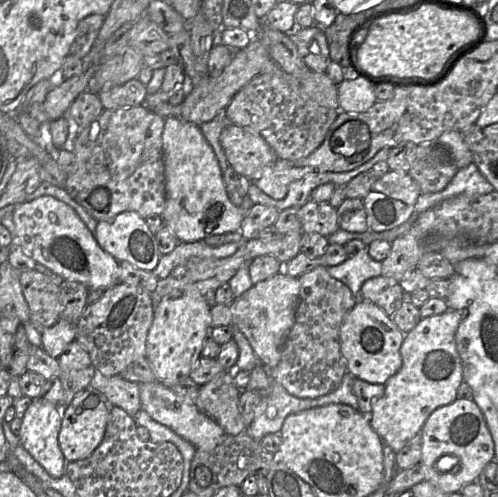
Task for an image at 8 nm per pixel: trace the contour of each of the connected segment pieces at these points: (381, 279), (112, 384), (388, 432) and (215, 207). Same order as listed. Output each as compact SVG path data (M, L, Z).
M381 275L363 283L360 298L372 302L392 317L408 295L398 281Z
M95 371L90 388L104 394L112 406L123 409L131 417L141 410L139 384L127 381L120 375L106 377Z
M448 310L422 318L405 334L400 348L402 367L385 384L384 395L373 403L372 412L368 416L373 430L395 453L421 432L432 412L458 398L457 390L464 378L456 347L456 332L462 319L461 312Z
M178 117L165 119L162 133L165 170L163 224L179 242L190 243L208 236L237 232L245 214L228 199L217 157L199 125Z

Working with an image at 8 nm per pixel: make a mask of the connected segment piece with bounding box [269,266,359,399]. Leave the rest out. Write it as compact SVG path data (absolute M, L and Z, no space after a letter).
M325 266L316 267L298 280L300 293L295 321L284 342L281 359L275 367L269 369L269 373L289 394L298 398L315 399L335 391L347 372L340 349L340 327L346 314L359 299L343 282L330 276Z

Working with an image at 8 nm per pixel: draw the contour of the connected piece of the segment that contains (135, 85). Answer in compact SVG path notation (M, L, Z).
M136 78L98 93L104 110L140 106L144 103L147 95L146 86Z

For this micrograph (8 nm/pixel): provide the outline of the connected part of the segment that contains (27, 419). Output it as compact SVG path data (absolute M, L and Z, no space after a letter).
M33 399L21 422L20 445L53 478L65 474L66 464L58 435L62 422L62 410L47 401Z

